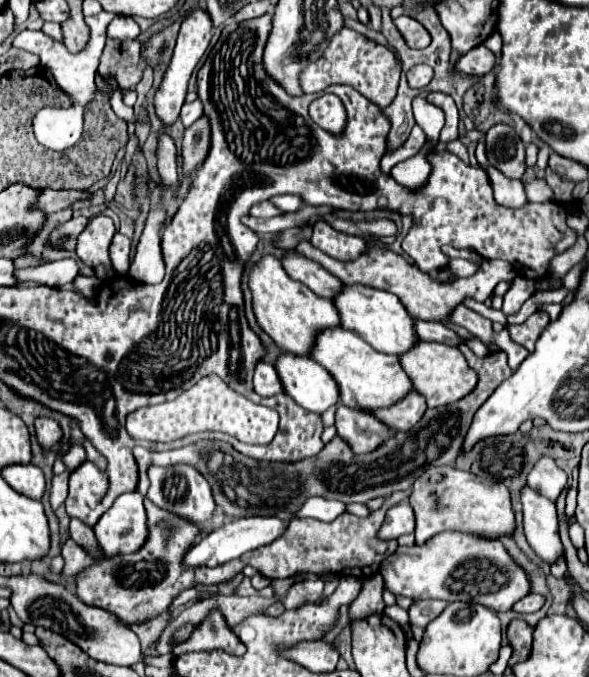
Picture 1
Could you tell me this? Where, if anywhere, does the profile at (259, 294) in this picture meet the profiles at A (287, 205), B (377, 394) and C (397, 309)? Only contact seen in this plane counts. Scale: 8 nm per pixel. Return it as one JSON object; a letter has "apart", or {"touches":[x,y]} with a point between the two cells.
{"A":"apart","B":{"touches":[317,336]},"C":{"touches":[337,313]}}

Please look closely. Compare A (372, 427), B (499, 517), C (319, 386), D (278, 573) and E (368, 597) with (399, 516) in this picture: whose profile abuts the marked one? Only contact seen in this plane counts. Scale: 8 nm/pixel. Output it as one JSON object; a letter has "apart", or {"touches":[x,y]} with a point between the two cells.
{"A":"apart","B":{"touches":[413,513]},"C":"apart","D":{"touches":[384,521]},"E":"apart"}

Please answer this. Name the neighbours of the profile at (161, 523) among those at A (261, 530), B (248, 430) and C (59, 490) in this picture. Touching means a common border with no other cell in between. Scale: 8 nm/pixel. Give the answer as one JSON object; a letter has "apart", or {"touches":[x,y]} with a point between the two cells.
{"A":{"touches":[187,550]},"B":"apart","C":"apart"}

